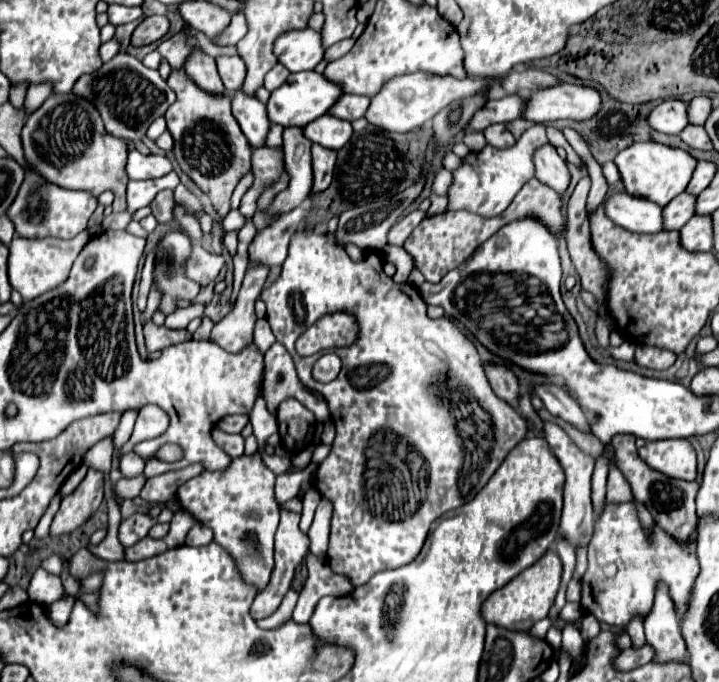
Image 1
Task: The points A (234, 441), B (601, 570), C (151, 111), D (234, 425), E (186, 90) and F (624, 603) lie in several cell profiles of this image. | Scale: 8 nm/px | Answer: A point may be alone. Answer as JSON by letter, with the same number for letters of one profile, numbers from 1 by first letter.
{"A":1,"B":2,"C":3,"D":4,"E":5,"F":2}

